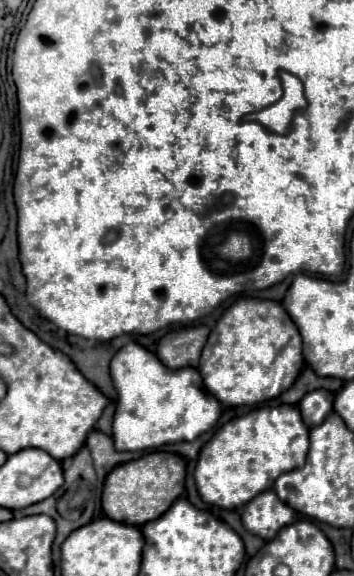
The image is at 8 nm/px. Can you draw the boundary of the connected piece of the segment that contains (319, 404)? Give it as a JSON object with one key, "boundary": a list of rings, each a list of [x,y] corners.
{"boundary":[[[315,390],[315,392],[309,392],[305,394],[305,398],[297,404],[301,416],[303,416],[303,422],[313,428],[313,426],[319,426],[333,410],[333,394],[327,392],[327,390]]]}

